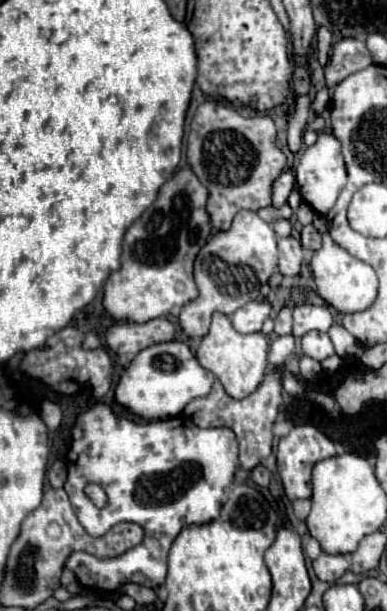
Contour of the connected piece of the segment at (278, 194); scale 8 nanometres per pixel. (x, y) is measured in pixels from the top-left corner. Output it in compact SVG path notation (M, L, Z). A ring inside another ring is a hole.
M287 168L287 170L273 182L272 206L275 206L275 208L283 206L283 204L287 202L289 192L293 190L293 186L295 186L295 174L293 174L291 168Z

